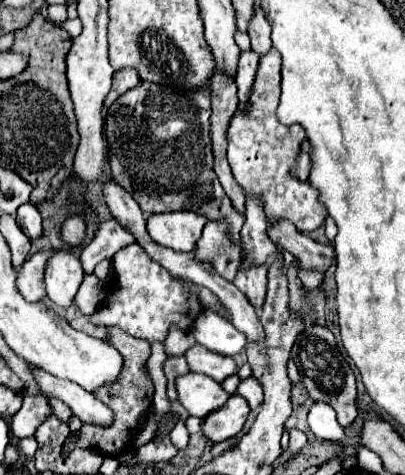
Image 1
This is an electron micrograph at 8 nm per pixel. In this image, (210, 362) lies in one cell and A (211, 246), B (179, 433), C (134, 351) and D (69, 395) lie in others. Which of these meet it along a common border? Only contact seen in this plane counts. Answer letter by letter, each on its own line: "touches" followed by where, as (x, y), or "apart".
A: apart
B: apart
C: apart
D: apart

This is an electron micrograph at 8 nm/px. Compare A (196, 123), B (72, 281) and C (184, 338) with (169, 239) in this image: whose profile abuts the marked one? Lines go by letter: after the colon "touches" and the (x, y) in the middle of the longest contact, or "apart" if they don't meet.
A: touches (183, 210)
B: apart
C: apart

